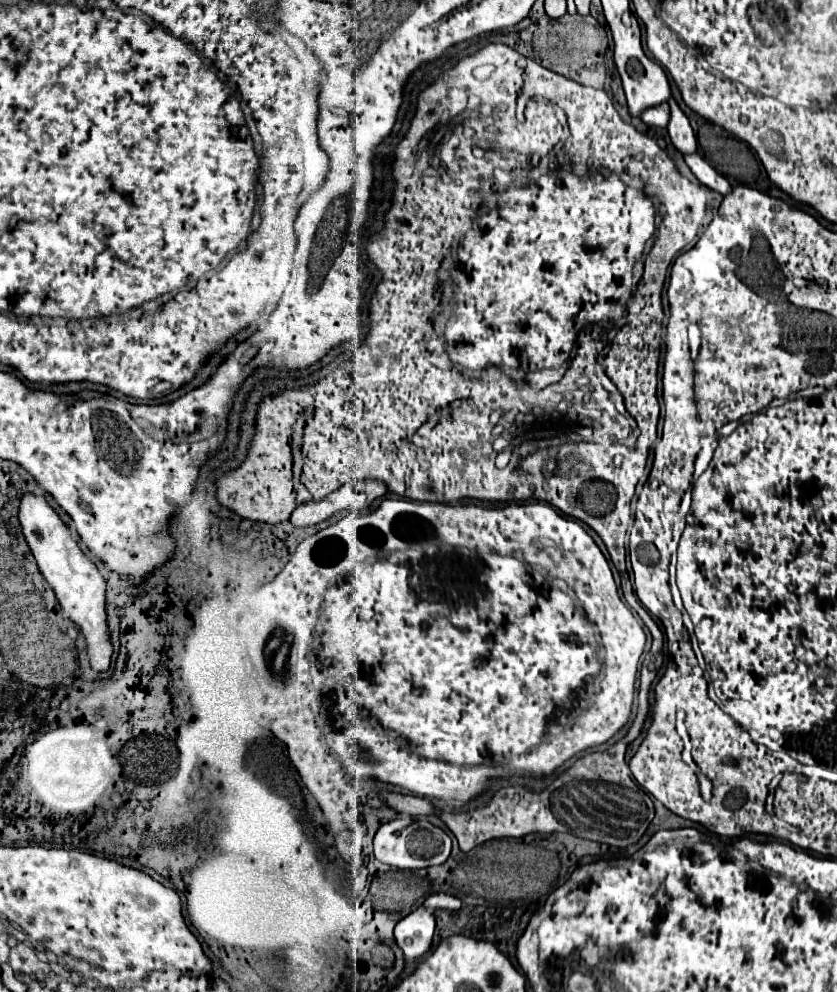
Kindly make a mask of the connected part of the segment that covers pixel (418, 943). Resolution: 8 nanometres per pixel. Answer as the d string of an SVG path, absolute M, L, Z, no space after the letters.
M418 907L416 911L402 917L394 927L394 937L398 947L404 951L406 959L418 959L428 953L434 935L434 911Z

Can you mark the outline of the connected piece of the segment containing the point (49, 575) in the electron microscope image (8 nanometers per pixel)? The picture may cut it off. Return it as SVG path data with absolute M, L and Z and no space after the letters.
M24 495L20 503L20 523L24 529L26 543L38 563L40 573L44 575L44 579L50 583L50 587L56 593L56 601L60 609L68 615L68 619L76 627L80 627L86 639L90 667L98 673L108 671L110 659L112 659L112 641L110 641L108 619L106 619L106 609L104 609L106 605L104 577L100 575L96 565L84 555L84 551L78 547L70 529L62 523L56 511L48 503L44 503L44 499L36 499L36 495Z

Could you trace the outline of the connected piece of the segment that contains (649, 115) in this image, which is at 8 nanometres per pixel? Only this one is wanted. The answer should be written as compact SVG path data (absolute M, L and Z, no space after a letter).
M662 103L660 107L650 107L648 111L642 113L642 121L646 125L654 125L654 127L666 127L670 121L670 105Z

